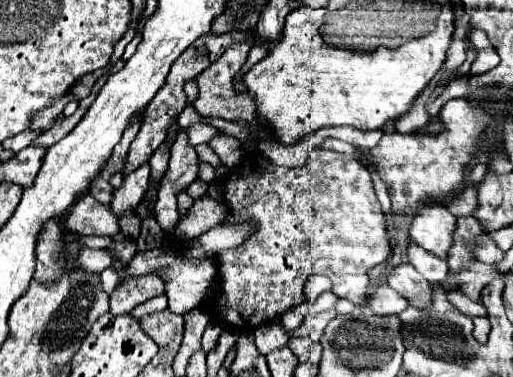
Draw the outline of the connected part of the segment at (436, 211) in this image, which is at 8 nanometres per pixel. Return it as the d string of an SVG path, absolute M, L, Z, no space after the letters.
M431 204L417 212L411 224L411 240L437 258L447 260L455 230L457 218L447 210L447 206Z

